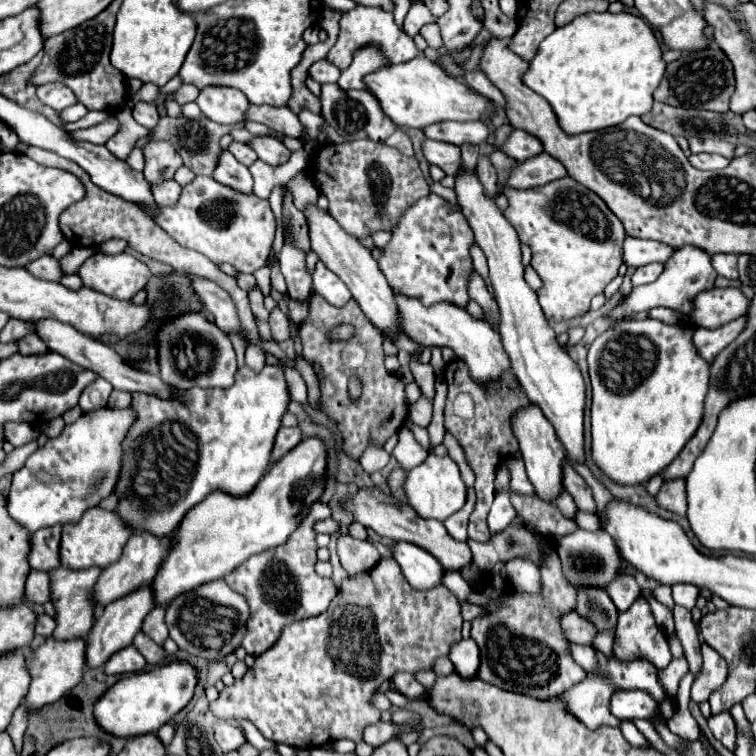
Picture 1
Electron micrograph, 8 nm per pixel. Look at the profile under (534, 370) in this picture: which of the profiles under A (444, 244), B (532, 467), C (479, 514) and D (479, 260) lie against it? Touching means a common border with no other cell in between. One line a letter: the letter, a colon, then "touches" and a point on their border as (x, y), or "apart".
A: touches (468, 222)
B: touches (552, 427)
C: touches (522, 389)
D: touches (488, 268)

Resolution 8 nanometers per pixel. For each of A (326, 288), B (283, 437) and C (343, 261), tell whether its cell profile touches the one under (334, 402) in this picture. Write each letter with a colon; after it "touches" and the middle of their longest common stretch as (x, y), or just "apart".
A: touches (328, 302)
B: apart
C: touches (367, 317)

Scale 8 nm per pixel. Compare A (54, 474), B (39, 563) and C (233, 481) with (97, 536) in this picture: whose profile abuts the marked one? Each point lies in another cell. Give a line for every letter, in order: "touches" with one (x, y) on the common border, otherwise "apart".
A: touches (81, 517)
B: touches (60, 546)
C: touches (124, 520)

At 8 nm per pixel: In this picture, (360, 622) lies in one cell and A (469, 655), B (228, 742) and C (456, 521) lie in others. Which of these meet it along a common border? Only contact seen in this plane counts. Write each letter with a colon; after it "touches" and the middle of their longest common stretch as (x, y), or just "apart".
A: touches (451, 645)
B: touches (227, 720)
C: apart

